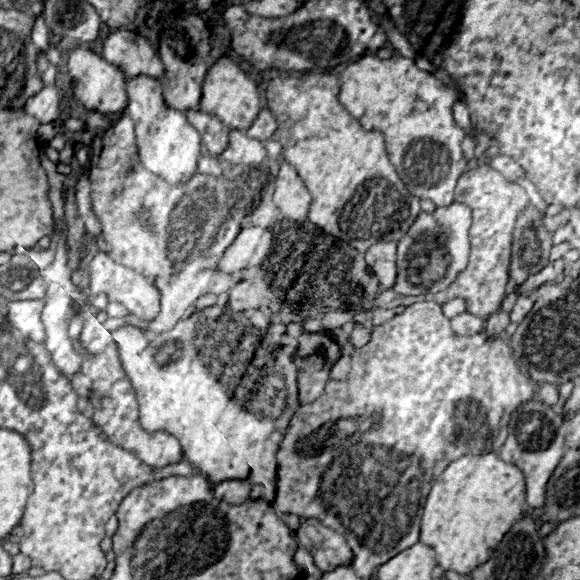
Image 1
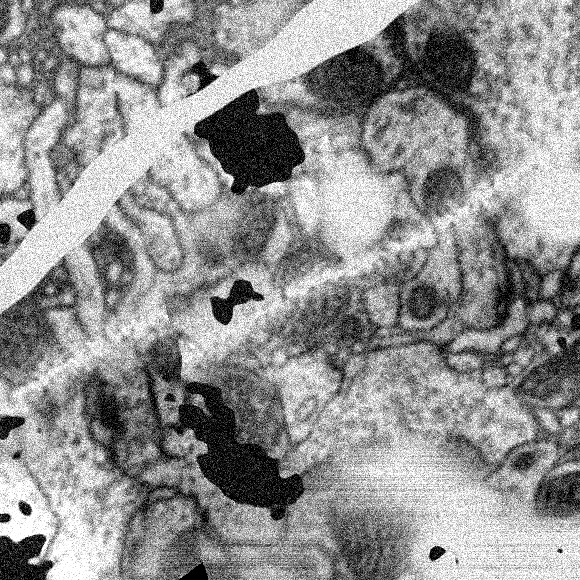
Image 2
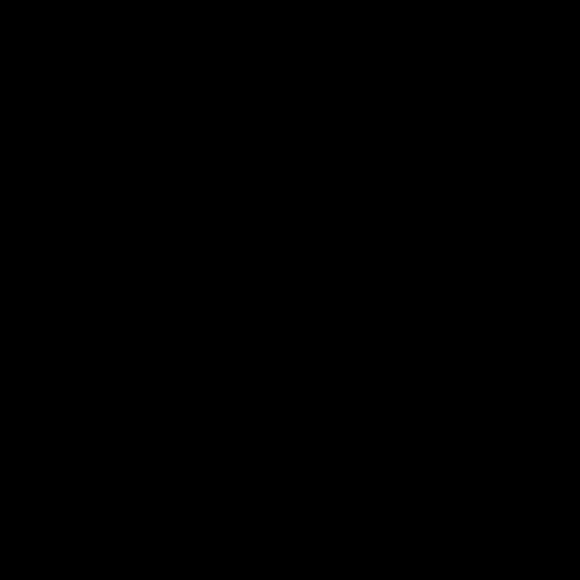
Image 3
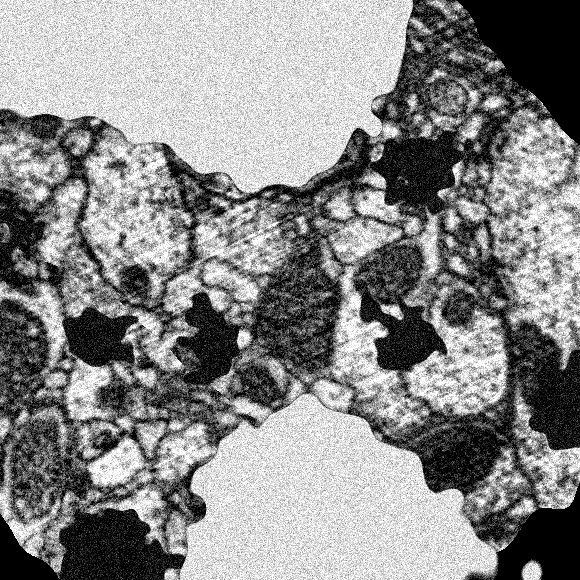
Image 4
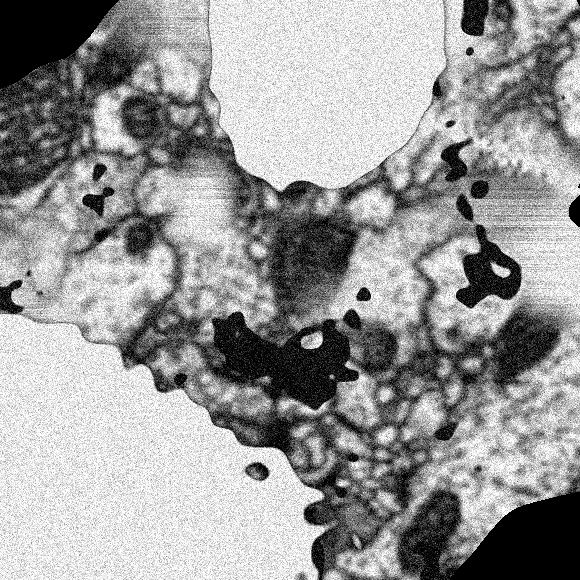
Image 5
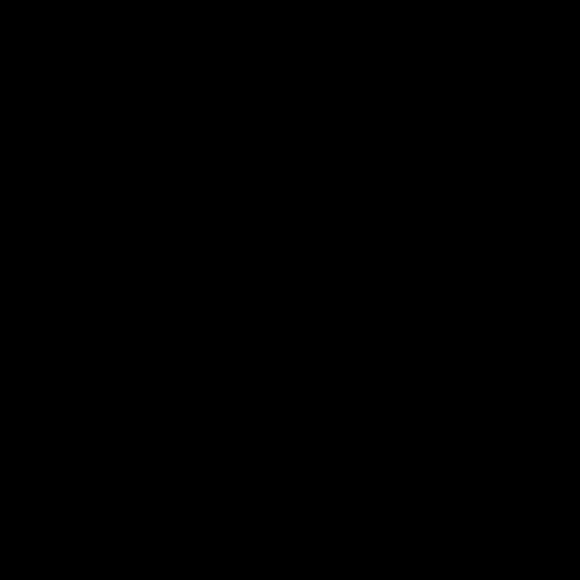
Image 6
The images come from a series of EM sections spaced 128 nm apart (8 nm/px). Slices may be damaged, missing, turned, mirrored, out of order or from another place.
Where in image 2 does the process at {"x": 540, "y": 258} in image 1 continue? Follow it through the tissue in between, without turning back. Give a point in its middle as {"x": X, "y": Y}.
{"x": 531, "y": 279}

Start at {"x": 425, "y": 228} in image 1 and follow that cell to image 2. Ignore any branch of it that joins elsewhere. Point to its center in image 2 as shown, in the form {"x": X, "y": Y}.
{"x": 441, "y": 278}

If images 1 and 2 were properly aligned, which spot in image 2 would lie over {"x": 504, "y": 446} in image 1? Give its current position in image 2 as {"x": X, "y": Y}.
{"x": 493, "y": 467}

